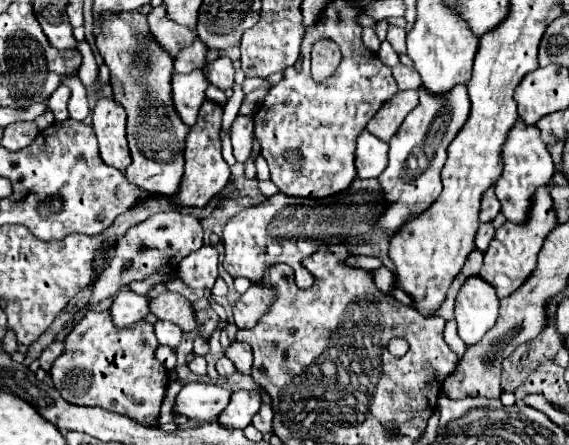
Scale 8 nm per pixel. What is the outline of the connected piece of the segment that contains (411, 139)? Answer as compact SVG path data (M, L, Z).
M465 86L453 88L449 96L429 96L425 88L419 88L419 106L405 118L397 134L391 138L389 146L389 166L377 176L383 198L385 198L385 212L377 222L377 230L393 236L401 230L401 226L421 214L437 196L441 194L441 170L447 160L447 146L457 136L457 132L467 122L471 108L471 100Z

